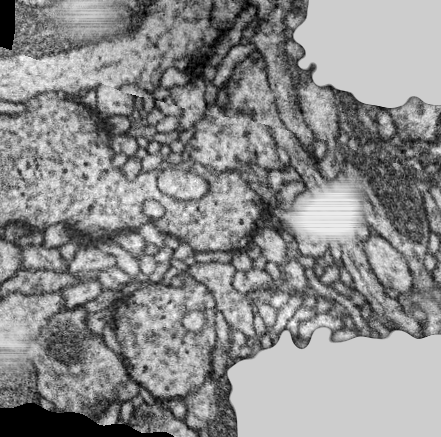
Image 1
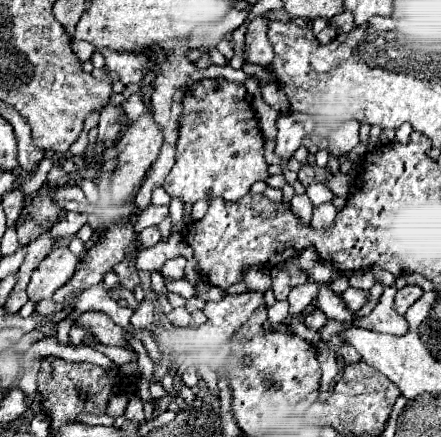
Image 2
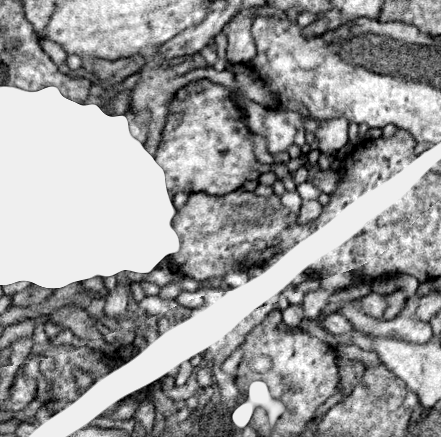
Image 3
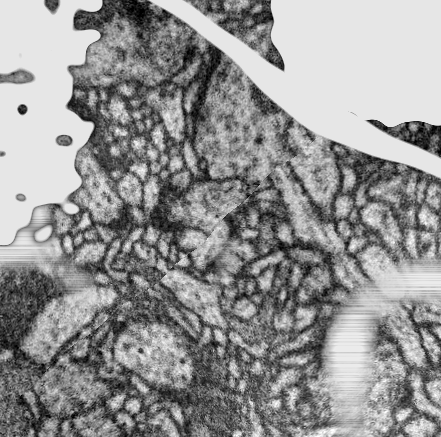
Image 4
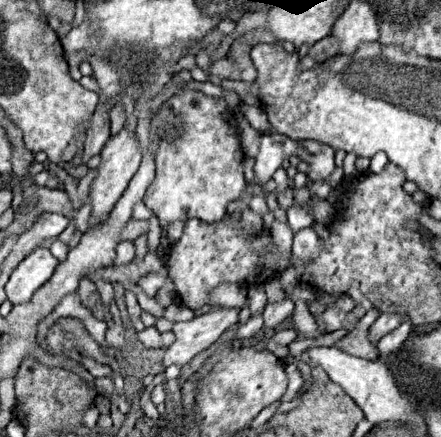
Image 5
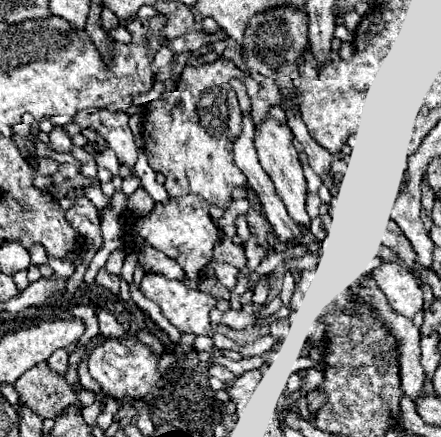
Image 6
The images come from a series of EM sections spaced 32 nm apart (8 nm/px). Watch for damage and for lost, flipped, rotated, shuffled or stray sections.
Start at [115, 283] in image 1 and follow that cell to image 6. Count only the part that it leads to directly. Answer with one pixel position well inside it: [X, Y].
[106, 325]

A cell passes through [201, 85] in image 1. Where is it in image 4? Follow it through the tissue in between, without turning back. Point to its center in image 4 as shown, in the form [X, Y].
[168, 101]

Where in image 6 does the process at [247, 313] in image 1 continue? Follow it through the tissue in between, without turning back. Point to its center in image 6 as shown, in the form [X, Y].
[184, 308]

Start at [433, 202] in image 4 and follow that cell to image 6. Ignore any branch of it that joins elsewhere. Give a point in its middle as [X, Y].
[439, 213]

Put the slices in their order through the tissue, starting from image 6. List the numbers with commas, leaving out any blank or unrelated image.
6, 4, 5, 2, 3, 1

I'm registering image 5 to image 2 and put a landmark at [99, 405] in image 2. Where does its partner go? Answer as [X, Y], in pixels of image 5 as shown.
[73, 414]

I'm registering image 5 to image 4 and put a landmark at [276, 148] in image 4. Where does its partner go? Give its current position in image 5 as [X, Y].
[162, 186]

